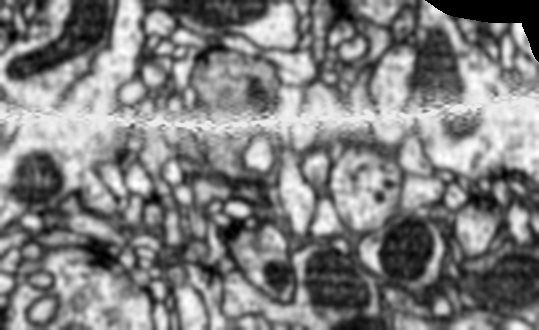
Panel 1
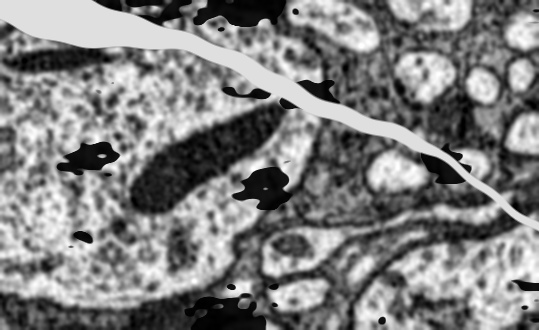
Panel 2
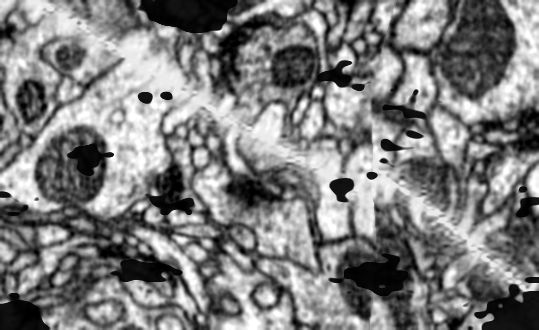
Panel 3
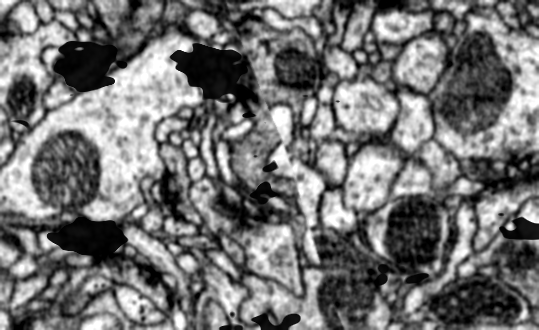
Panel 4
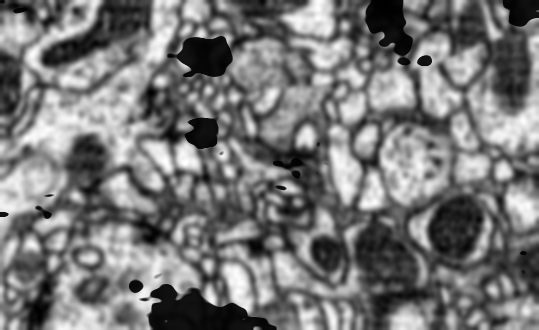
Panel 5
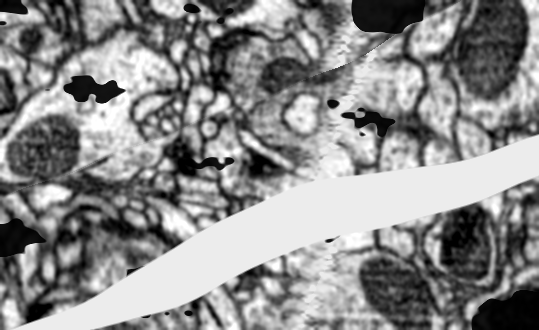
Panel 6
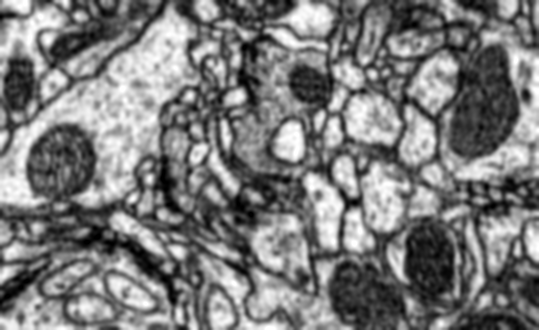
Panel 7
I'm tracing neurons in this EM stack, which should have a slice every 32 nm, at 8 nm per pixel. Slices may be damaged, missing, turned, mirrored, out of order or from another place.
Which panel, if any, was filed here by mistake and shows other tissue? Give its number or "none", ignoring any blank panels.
2

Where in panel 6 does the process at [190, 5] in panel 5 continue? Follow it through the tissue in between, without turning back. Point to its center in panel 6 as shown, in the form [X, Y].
[168, 5]

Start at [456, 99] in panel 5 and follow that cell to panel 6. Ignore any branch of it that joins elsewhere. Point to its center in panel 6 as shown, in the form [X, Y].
[439, 105]

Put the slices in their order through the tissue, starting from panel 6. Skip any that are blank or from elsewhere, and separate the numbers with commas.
6, 3, 4, 7, 1, 5

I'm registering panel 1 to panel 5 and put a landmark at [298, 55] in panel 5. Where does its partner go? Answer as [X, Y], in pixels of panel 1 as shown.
[264, 68]

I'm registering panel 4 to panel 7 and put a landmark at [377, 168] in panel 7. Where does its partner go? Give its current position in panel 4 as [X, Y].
[368, 149]

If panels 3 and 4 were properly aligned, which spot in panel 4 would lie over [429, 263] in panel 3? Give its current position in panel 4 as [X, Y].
[393, 288]

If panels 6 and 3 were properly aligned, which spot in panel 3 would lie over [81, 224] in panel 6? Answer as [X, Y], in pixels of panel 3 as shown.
[81, 258]

